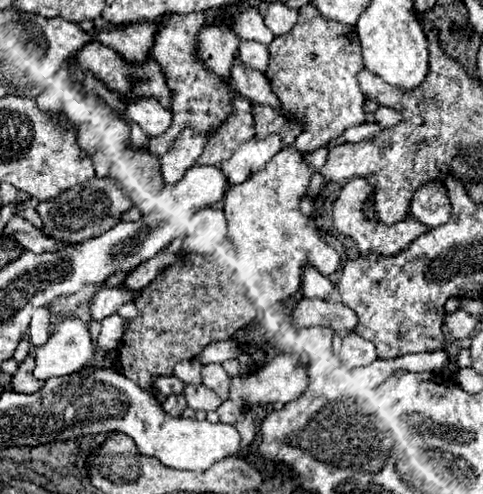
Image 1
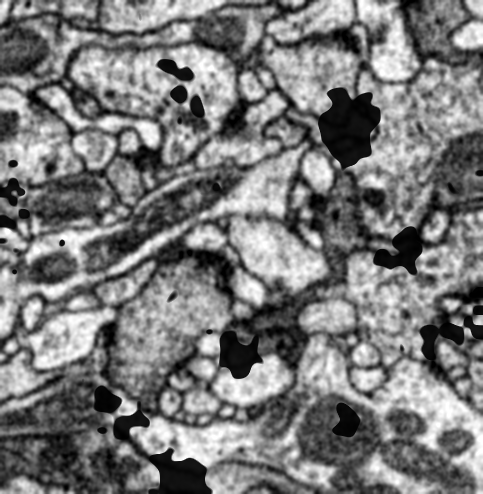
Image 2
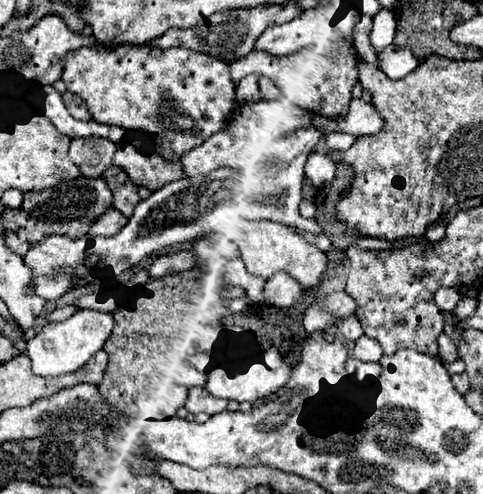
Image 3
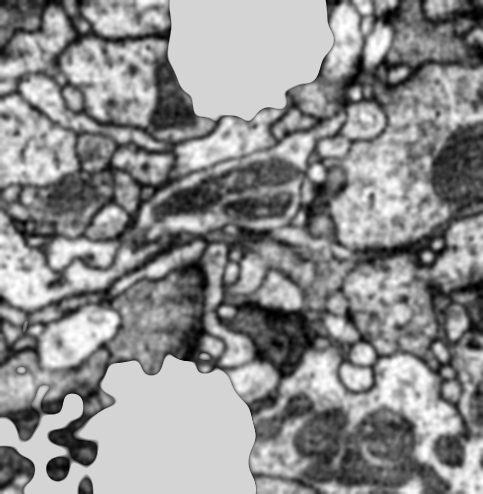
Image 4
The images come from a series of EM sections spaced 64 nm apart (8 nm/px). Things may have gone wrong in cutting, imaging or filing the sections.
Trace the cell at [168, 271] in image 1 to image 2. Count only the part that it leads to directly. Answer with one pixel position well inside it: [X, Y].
[158, 330]

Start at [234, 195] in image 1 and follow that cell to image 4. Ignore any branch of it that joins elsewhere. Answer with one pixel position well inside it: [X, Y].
[262, 255]

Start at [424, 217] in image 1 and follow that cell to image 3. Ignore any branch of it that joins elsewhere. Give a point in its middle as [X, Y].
[437, 233]

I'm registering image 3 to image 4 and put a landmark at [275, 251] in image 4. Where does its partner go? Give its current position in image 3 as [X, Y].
[277, 246]

